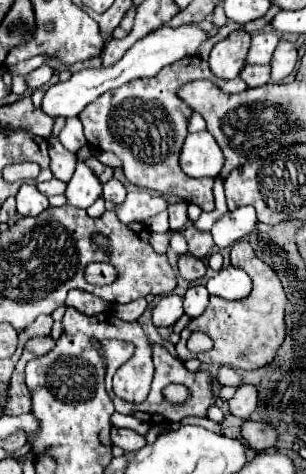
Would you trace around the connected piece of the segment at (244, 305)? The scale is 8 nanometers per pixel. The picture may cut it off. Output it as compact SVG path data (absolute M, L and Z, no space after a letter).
M238 241L232 245L230 261L232 261L232 265L244 269L250 275L250 279L254 283L252 293L240 301L228 301L228 299L212 295L206 311L200 317L190 319L186 329L180 333L180 341L176 347L178 357L182 361L188 361L194 357L186 349L186 341L192 331L202 331L212 337L214 347L206 353L196 355L196 359L200 363L218 363L218 365L228 365L232 369L260 369L274 359L278 347L284 341L286 293L282 289L282 283L278 281L278 275L268 265L258 261L258 257L254 255L254 249L246 241Z

